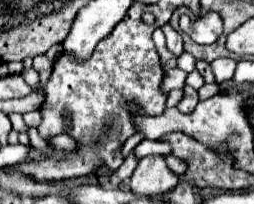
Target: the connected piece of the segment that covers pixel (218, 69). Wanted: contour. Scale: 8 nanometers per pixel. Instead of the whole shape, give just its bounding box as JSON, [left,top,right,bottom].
[210,59,236,83]

